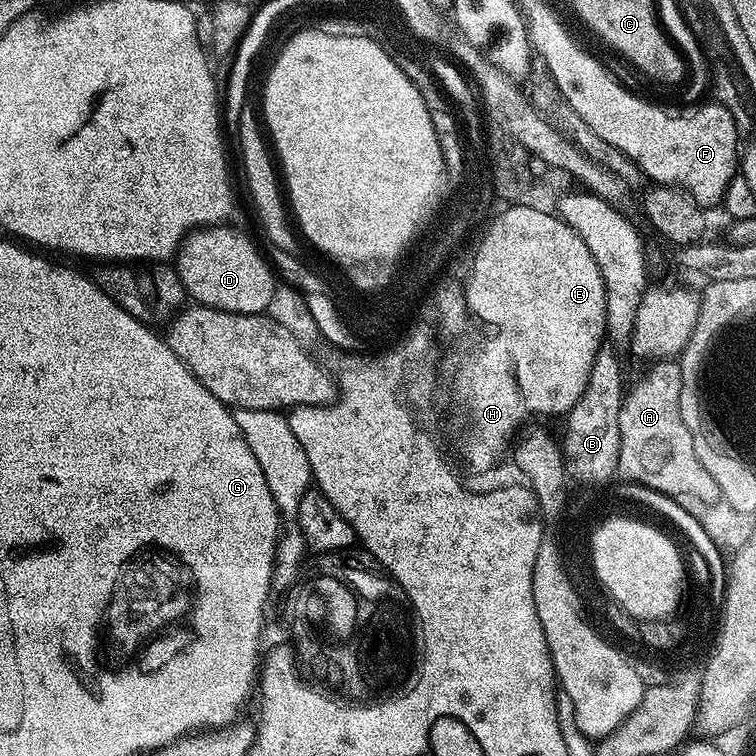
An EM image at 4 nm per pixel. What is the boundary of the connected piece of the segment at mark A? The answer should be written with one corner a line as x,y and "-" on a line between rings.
656,362
649,368
652,369
633,388
631,385
625,391
622,410
618,414
619,475
671,497
689,496
700,504
719,501
718,482
714,482
695,456
693,439
679,412
679,395
682,392
679,363

